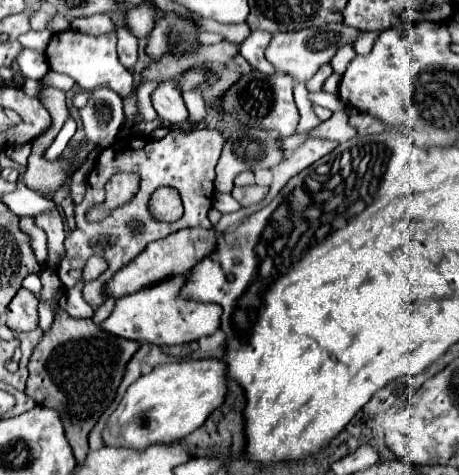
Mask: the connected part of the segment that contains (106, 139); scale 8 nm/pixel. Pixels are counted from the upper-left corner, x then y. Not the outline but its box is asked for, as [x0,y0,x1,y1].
[80,87,124,149]

